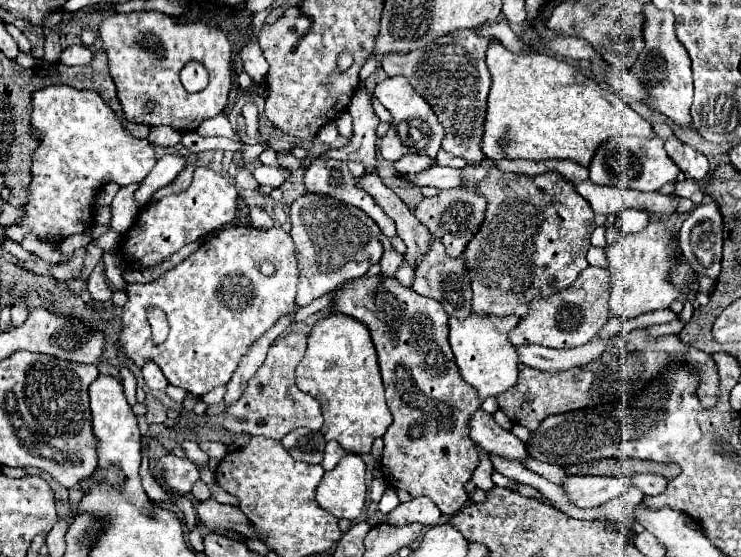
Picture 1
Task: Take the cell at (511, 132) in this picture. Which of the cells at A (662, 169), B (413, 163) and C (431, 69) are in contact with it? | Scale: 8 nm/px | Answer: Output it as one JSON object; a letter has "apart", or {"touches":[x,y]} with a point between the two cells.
{"A":{"touches":[614,137]},"B":"apart","C":{"touches":[486,99]}}

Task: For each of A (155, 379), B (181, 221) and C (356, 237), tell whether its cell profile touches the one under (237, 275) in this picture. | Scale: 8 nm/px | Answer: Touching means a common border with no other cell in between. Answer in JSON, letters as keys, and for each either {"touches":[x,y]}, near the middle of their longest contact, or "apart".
{"A":{"touches":[159,369]},"B":{"touches":[217,230]},"C":{"touches":[298,268]}}

